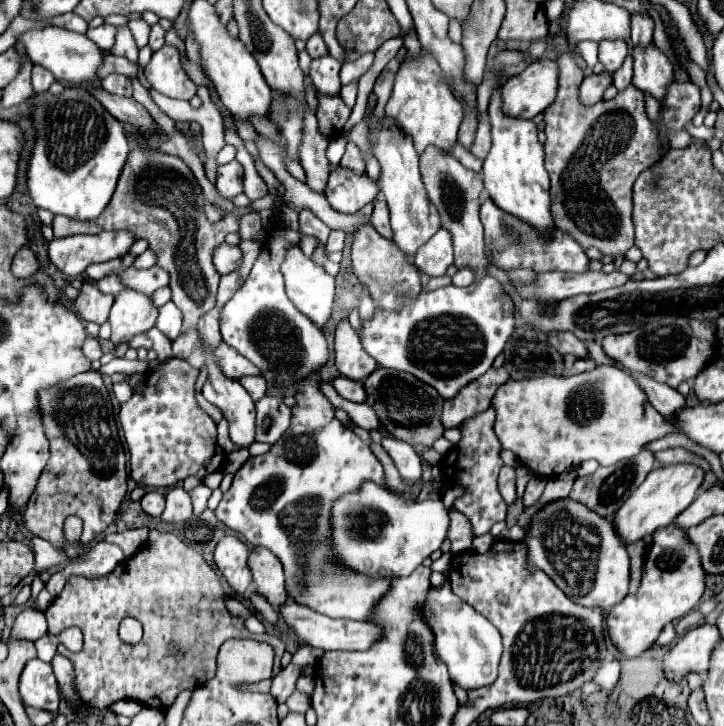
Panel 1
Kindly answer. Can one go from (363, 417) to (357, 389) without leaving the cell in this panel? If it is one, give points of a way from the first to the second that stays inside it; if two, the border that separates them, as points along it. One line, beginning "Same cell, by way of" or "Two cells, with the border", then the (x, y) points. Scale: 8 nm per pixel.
Two cells, with the border (331, 382), (334, 386), (334, 389), (337, 391), (337, 394), (340, 395), (341, 398), (347, 399), (348, 401), (353, 401), (354, 403), (365, 402)

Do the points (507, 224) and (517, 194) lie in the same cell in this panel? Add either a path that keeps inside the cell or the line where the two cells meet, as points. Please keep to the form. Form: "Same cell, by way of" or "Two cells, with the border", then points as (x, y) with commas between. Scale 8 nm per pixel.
Two cells, with the border (485, 195), (490, 196), (490, 199), (500, 209), (515, 215), (518, 219), (527, 221), (545, 236)

